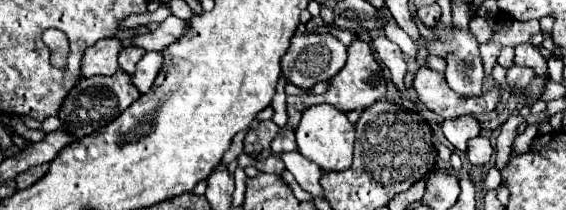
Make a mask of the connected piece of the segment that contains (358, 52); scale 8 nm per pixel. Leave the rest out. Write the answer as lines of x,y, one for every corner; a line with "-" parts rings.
355,40
351,46
349,46
349,58
347,58
347,64
343,66
343,70
331,78
331,86
325,94
317,96
317,94
303,94
303,96
287,96
287,112
289,112
289,126
295,128
299,124
299,118
301,118
301,112
313,104
331,104
343,112
349,112
349,110
365,110
367,106
371,106
377,98
383,98
385,96
385,80
383,80
383,74
381,74
381,66
377,64
375,56
373,56
373,50
367,42
363,40

